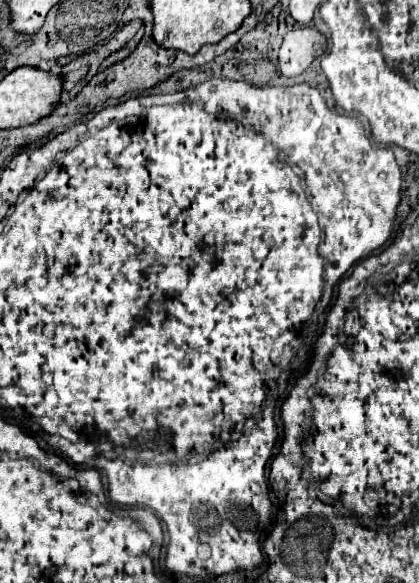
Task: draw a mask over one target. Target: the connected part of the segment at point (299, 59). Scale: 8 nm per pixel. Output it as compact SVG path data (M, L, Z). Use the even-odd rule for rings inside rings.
M304 27L290 31L280 47L282 75L286 77L300 75L316 57L324 55L324 51L326 51L326 37L318 29Z

